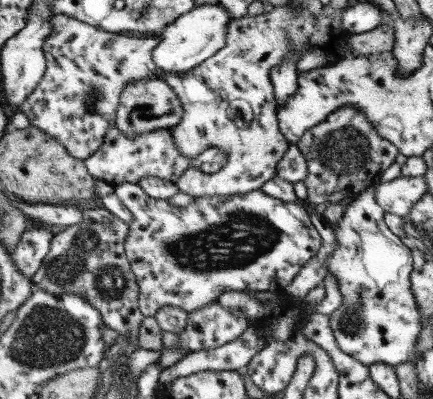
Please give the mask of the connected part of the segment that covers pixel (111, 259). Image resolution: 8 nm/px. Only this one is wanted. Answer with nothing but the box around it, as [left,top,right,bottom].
[31,204,143,349]

